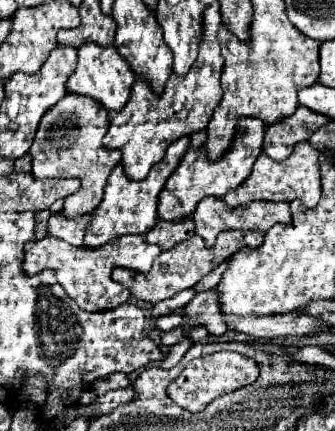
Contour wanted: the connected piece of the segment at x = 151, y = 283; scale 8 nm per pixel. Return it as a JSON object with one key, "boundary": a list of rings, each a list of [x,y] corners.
{"boundary":[[[224,231],[220,233],[218,241],[220,245],[226,245],[226,249],[222,249],[220,253],[216,253],[216,249],[208,249],[204,243],[202,243],[202,237],[192,237],[188,241],[184,241],[184,245],[176,245],[176,249],[168,249],[168,251],[162,251],[158,255],[158,259],[154,261],[150,273],[132,273],[128,269],[114,269],[112,271],[112,279],[120,285],[124,285],[136,299],[140,301],[146,301],[146,303],[158,303],[162,299],[170,299],[174,297],[176,293],[184,291],[184,289],[190,289],[194,287],[204,275],[208,275],[212,269],[216,269],[224,259],[228,261],[234,253],[242,251],[246,247],[244,243],[244,233],[240,231]]]}

